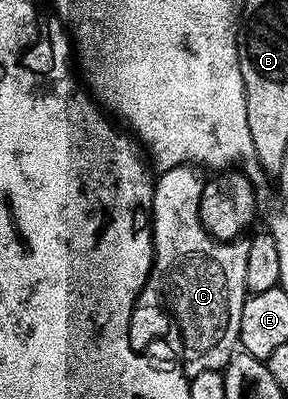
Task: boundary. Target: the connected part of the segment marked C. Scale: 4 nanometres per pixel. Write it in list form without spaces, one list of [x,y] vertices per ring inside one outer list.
[[[187,164],[177,166],[171,170],[163,170],[154,178],[154,195],[152,196],[152,229],[154,232],[154,266],[150,269],[148,280],[144,288],[138,294],[138,299],[134,302],[134,311],[130,317],[130,344],[135,348],[146,348],[149,342],[154,342],[157,338],[167,338],[172,349],[178,353],[177,361],[183,374],[193,376],[200,372],[212,372],[213,370],[225,371],[226,365],[230,363],[230,357],[235,354],[239,345],[238,333],[240,332],[240,312],[244,312],[244,304],[248,297],[246,285],[244,284],[244,264],[248,264],[248,241],[237,240],[230,242],[220,242],[212,238],[205,230],[201,222],[201,198],[204,187],[204,179],[195,167]]]

